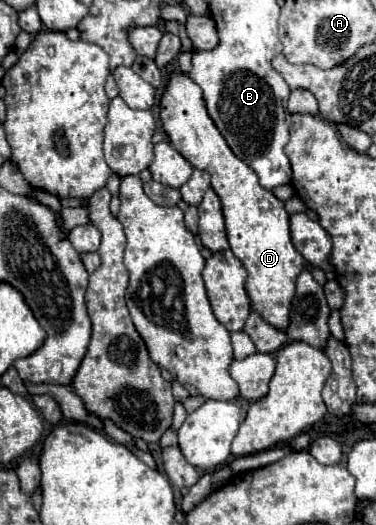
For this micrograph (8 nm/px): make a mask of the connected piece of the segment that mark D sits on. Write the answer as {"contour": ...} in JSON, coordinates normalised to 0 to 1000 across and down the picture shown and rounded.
{"contour":[[[460,139],[428,185],[428,230],[455,265],[455,276],[524,322],[561,333],[561,356],[593,390],[604,455],[620,486],[657,512],[652,550],[668,570],[668,589],[721,623],[758,630],[769,623],[769,585],[785,562],[785,531],[811,509],[806,486],[779,470],[769,448],[769,410],[753,387],[689,352],[668,318],[657,318],[609,284],[561,223],[551,219],[535,166],[487,139]]]}

